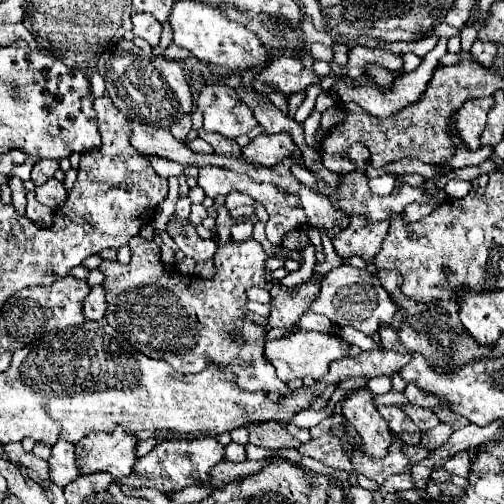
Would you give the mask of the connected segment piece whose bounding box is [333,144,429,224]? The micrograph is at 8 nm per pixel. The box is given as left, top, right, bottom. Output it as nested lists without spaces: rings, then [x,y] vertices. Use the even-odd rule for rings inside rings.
[[[353,144],[353,146],[349,146],[345,158],[355,164],[355,170],[351,170],[351,172],[347,172],[347,174],[341,176],[339,186],[333,188],[333,196],[337,198],[337,206],[339,206],[347,216],[361,216],[361,218],[367,220],[367,224],[377,224],[377,222],[387,220],[393,212],[395,212],[395,214],[401,212],[401,210],[403,210],[407,204],[411,204],[411,202],[419,202],[419,204],[421,204],[421,202],[429,202],[429,200],[425,198],[421,186],[419,186],[419,188],[413,188],[413,186],[409,186],[409,184],[401,184],[399,192],[395,192],[395,194],[387,194],[387,196],[373,194],[373,192],[369,190],[369,186],[367,186],[369,178],[367,178],[367,174],[365,174],[365,166],[371,162],[371,156],[369,156],[369,150],[367,150],[363,144]]]

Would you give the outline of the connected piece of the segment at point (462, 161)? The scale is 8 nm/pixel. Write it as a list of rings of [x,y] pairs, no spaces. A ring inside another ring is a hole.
[[[459,146],[459,150],[455,152],[455,156],[447,162],[453,168],[467,168],[467,166],[481,166],[489,154],[493,152],[493,148],[479,148],[479,150],[469,150],[467,146]]]

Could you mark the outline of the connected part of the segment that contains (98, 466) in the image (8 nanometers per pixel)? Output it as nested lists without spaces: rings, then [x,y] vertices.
[[[117,428],[113,434],[93,432],[81,442],[75,444],[77,454],[77,468],[79,474],[95,474],[95,472],[109,472],[113,478],[129,476],[133,470],[137,440],[133,434],[123,432]]]

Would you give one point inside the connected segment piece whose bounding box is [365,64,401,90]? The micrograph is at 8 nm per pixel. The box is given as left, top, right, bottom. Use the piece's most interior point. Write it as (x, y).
(379, 76)

